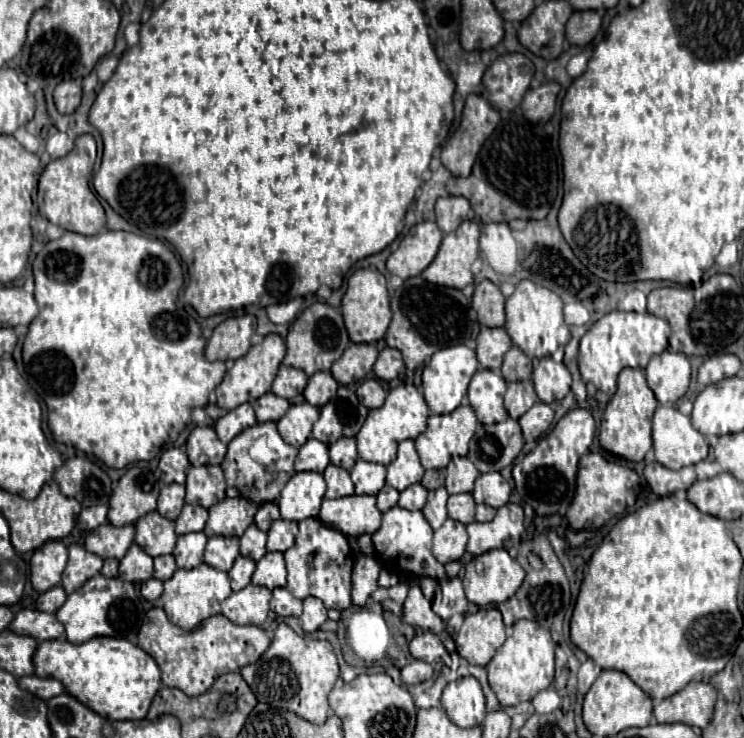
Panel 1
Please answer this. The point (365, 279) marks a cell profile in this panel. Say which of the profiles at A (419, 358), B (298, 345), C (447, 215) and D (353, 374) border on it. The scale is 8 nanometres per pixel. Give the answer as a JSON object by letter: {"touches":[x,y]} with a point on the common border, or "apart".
{"A":{"touches":[391,317]},"B":{"touches":[344,325]},"C":"apart","D":{"touches":[363,342]}}

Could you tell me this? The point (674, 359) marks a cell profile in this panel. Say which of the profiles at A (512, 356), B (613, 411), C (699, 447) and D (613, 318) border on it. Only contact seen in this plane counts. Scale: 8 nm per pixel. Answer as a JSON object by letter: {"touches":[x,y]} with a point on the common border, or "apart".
{"A":"apart","B":{"touches":[650,387]},"C":{"touches":[665,404]},"D":{"touches":[652,357]}}

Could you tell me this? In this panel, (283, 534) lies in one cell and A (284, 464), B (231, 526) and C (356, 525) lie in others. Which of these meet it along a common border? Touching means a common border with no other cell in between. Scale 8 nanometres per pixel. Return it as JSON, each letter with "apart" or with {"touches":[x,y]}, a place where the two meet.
{"A":"apart","B":"apart","C":"apart"}

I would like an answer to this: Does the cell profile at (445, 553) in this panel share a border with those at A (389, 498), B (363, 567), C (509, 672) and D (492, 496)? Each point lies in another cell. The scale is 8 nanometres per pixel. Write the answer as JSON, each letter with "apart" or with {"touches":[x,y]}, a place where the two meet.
{"A":"apart","B":"apart","C":"apart","D":"apart"}

